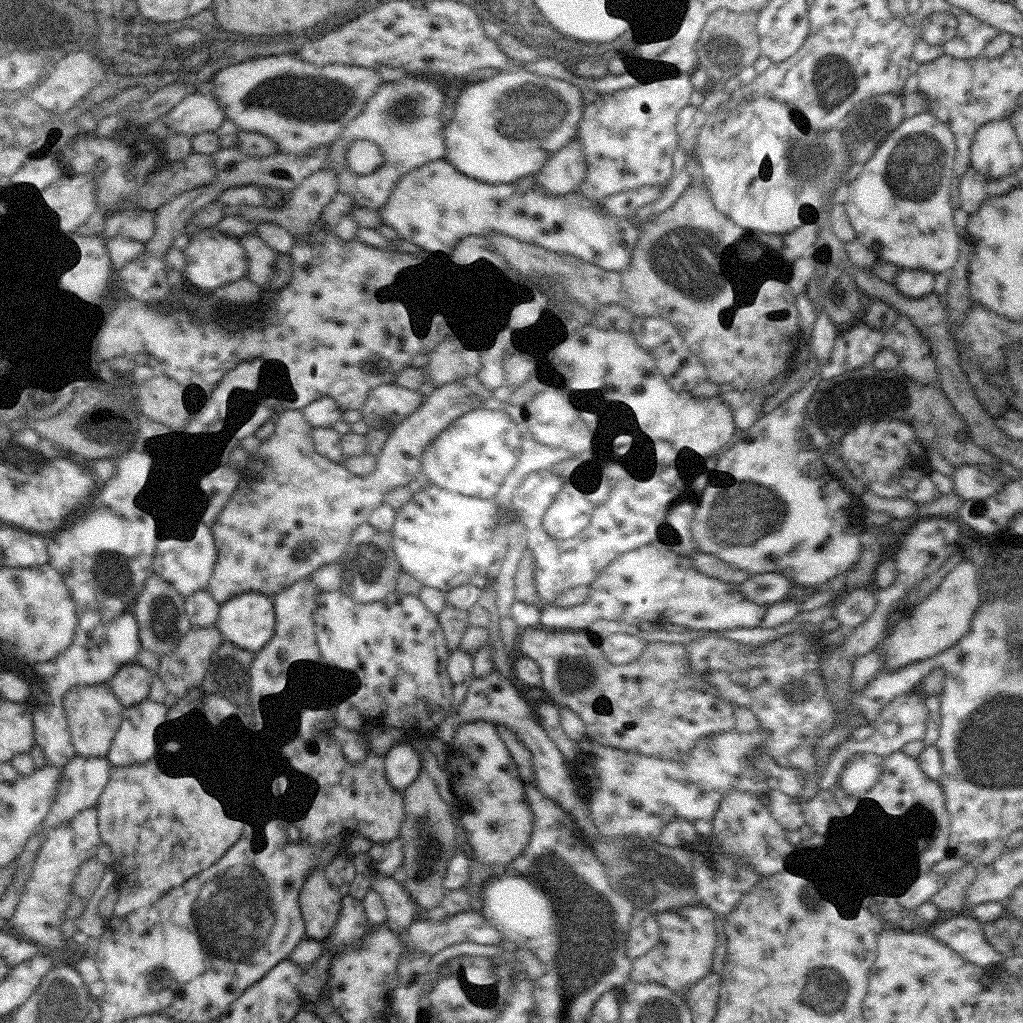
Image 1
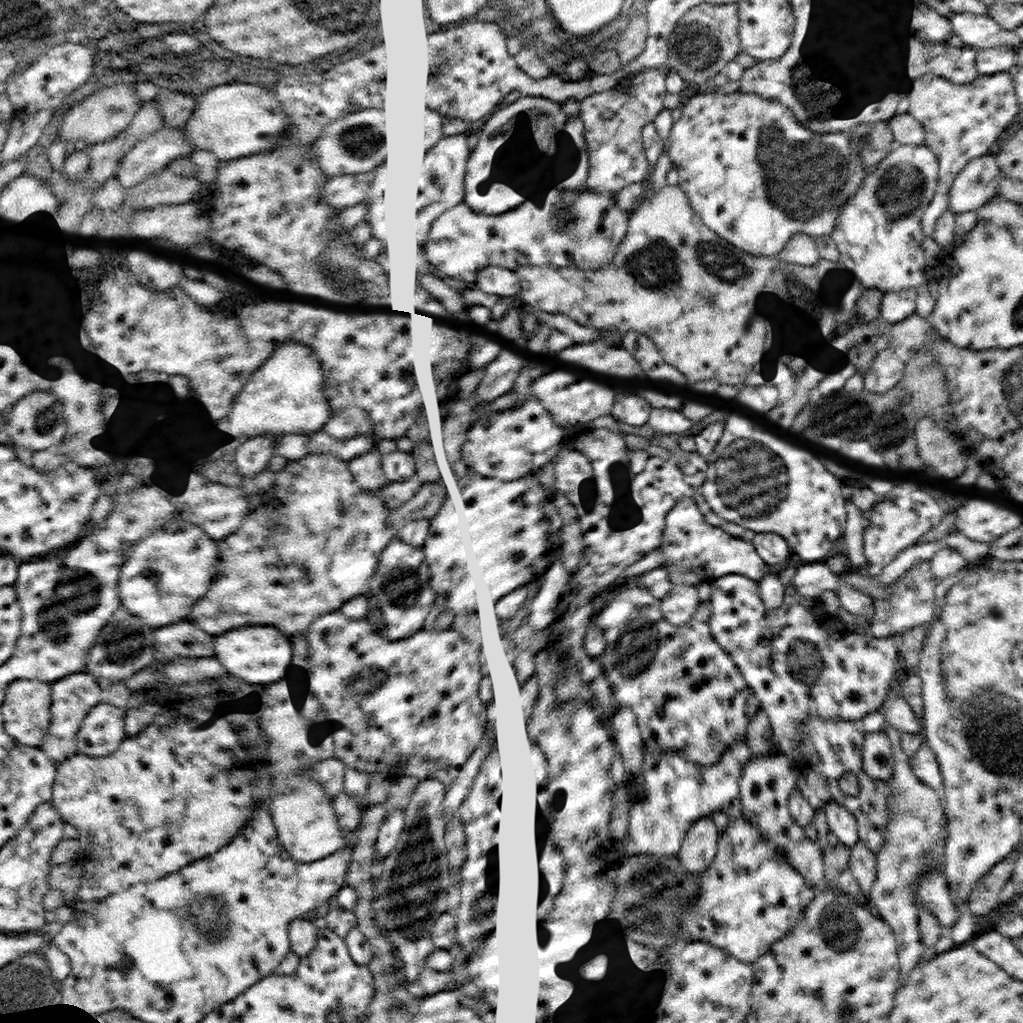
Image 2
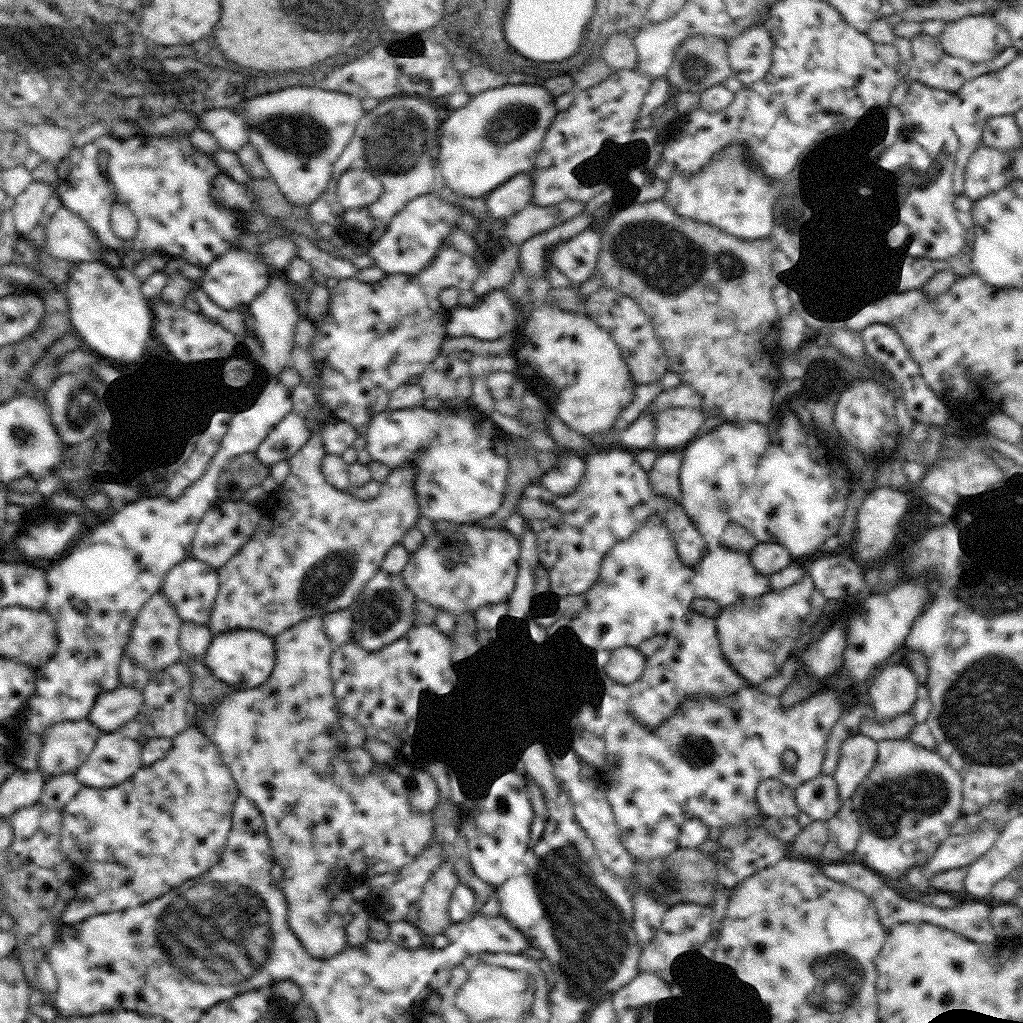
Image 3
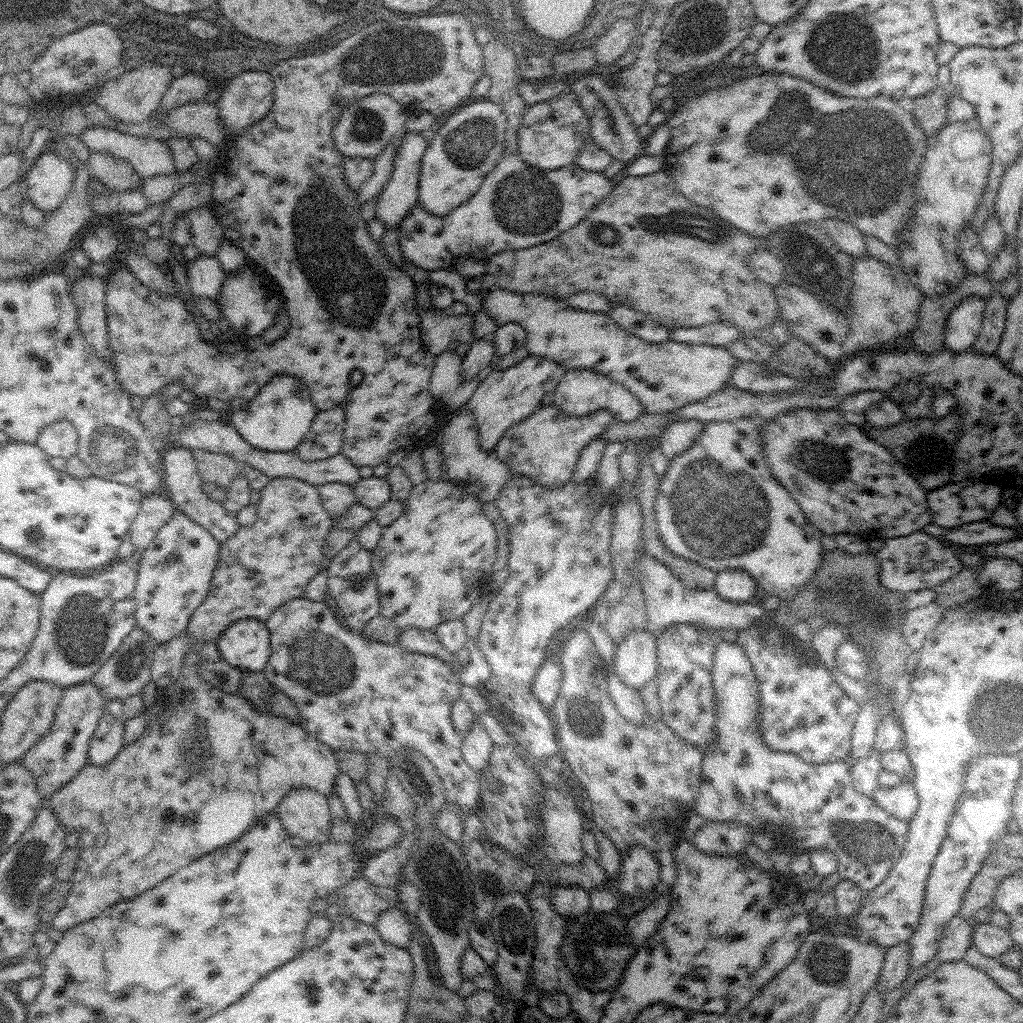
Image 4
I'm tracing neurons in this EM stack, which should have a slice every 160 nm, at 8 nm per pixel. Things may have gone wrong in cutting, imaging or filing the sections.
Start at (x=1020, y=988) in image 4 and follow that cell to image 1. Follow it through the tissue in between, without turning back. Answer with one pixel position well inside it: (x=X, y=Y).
(x=967, y=936)

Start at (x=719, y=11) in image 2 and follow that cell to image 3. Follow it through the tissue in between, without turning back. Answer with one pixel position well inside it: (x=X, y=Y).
(x=702, y=62)

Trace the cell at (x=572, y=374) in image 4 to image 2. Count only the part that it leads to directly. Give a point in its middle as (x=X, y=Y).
(x=635, y=411)

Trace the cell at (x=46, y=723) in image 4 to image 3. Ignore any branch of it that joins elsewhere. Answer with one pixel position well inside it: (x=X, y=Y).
(x=67, y=745)

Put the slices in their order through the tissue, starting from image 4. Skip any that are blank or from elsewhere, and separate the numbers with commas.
4, 2, 1, 3

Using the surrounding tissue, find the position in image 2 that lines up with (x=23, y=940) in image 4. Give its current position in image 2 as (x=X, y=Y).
(x=53, y=920)

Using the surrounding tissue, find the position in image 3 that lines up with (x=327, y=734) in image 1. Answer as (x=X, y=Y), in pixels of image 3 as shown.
(x=330, y=775)

